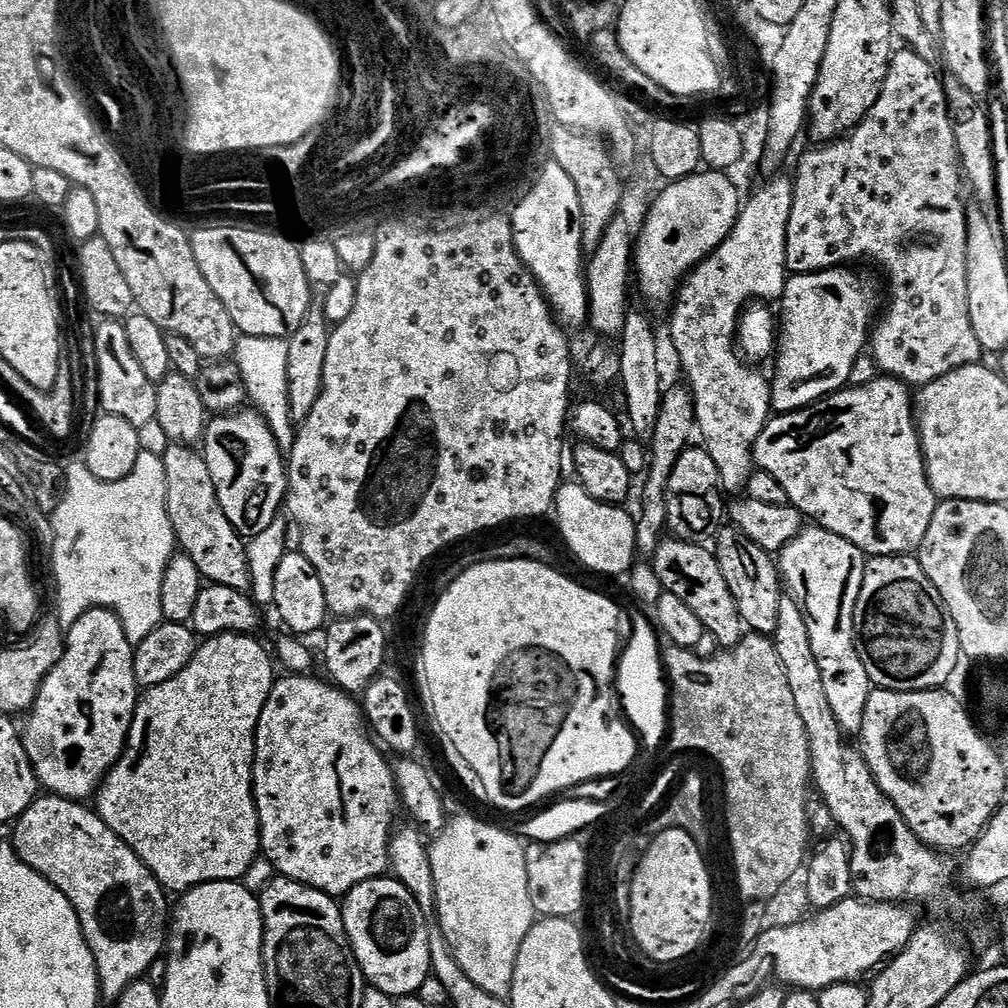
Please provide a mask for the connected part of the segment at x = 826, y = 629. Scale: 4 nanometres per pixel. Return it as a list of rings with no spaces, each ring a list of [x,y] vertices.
[[[819,526],[805,527],[804,531],[798,534],[798,538],[787,544],[778,556],[779,574],[787,591],[792,599],[802,601],[806,630],[810,634],[810,650],[814,650],[814,658],[818,658],[818,670],[822,670],[822,686],[826,689],[830,710],[834,710],[834,718],[845,734],[859,733],[862,714],[866,712],[866,702],[874,691],[870,674],[866,674],[866,666],[862,666],[862,658],[856,649],[854,626],[854,610],[858,606],[858,594],[862,594],[865,563],[864,552],[858,550],[858,546]]]

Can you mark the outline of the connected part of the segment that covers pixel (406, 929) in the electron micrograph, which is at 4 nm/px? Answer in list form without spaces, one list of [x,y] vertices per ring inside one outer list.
[[[395,878],[367,880],[354,886],[354,890],[350,890],[348,895],[343,897],[342,911],[348,941],[352,943],[352,952],[364,972],[365,981],[393,998],[419,993],[420,987],[430,980],[432,955],[428,941],[430,924],[422,914],[414,894],[410,894],[410,890],[406,890],[406,886],[402,886],[402,882]]]

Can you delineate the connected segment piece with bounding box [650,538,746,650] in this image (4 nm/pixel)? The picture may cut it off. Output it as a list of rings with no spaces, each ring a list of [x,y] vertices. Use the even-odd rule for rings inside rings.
[[[664,538],[657,548],[650,565],[661,580],[663,591],[677,595],[694,612],[705,632],[714,634],[721,649],[733,648],[746,634],[746,627],[739,616],[734,595],[730,592],[726,578],[715,555],[707,552],[704,544],[691,544],[688,540]]]

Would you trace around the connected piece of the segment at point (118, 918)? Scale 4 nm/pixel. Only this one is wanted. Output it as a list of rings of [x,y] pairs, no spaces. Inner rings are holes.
[[[51,794],[37,795],[32,805],[15,821],[15,828],[10,843],[20,860],[62,890],[70,906],[74,906],[86,942],[94,954],[101,997],[109,1002],[119,1000],[126,986],[149,975],[148,967],[159,956],[161,959],[165,951],[166,925],[170,920],[170,900],[168,904],[166,889],[140,861],[138,854],[134,854],[130,845],[122,842],[122,838],[118,838],[118,834],[114,834],[114,830],[110,830],[110,826],[106,826],[103,818],[87,803]]]

